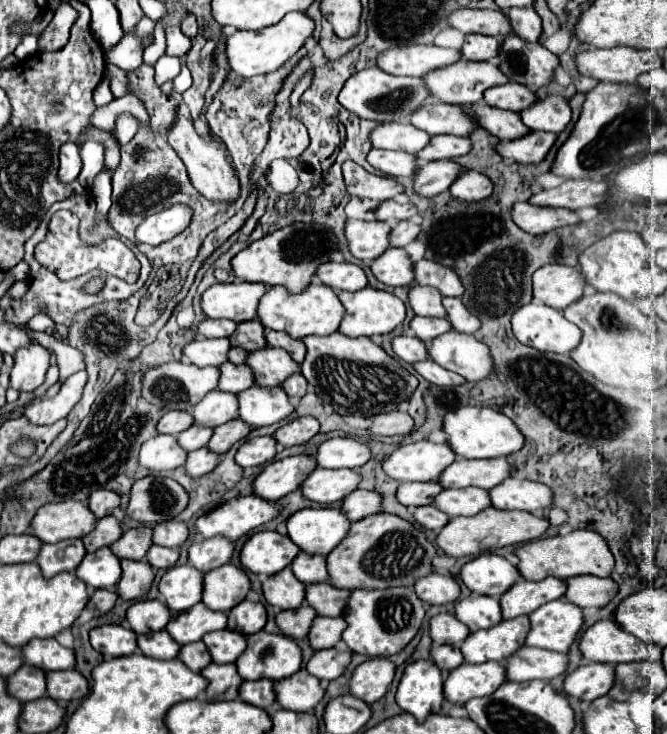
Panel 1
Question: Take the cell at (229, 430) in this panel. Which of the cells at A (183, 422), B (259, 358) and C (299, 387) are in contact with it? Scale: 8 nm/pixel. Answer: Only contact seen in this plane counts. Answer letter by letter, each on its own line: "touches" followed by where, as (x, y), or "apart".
A: apart
B: apart
C: apart

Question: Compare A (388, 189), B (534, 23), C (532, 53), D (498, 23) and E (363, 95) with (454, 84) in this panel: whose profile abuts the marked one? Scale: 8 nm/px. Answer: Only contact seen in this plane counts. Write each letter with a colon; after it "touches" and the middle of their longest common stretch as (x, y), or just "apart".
A: apart
B: apart
C: touches (502, 71)
D: apart
E: touches (426, 88)

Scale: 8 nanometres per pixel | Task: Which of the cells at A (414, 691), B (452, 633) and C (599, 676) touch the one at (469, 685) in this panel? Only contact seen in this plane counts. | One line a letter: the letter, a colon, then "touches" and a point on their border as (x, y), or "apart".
A: touches (442, 690)
B: apart
C: apart

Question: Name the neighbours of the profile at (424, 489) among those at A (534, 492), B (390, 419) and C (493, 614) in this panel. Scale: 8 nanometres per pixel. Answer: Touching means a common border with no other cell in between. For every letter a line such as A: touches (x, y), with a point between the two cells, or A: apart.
A: apart
B: apart
C: apart

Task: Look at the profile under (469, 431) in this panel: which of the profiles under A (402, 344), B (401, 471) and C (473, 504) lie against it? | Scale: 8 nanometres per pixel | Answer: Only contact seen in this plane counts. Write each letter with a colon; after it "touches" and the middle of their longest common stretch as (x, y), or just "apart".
A: apart
B: touches (453, 451)
C: apart

